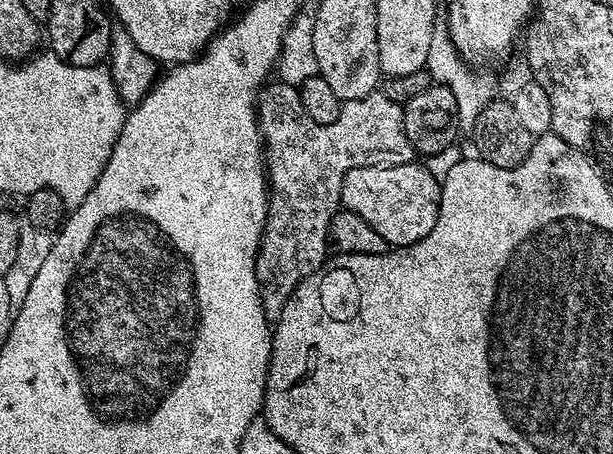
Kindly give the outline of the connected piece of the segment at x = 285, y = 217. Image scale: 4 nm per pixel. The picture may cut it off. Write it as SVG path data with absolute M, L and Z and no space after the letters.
M273 80L259 91L259 125L265 147L269 215L265 221L265 231L261 233L261 247L257 253L257 279L265 314L270 320L276 320L280 318L298 284L318 273L326 265L325 250L330 249L329 225L338 210L342 209L343 176L347 176L351 168L398 166L412 162L415 158L415 147L405 125L402 103L389 98L385 92L374 92L359 100L344 103L339 112L339 120L324 126L307 116L298 87Z

